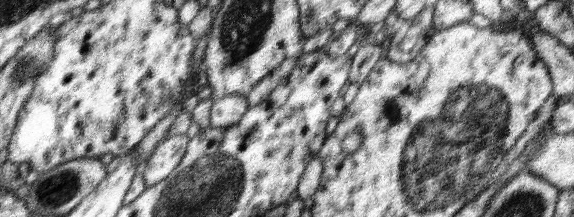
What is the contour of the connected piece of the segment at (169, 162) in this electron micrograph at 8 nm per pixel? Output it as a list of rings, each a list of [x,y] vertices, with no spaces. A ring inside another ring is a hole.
[[[184,134],[164,139],[160,146],[153,150],[150,159],[142,167],[142,178],[149,188],[167,178],[180,164],[186,153],[189,138]]]

